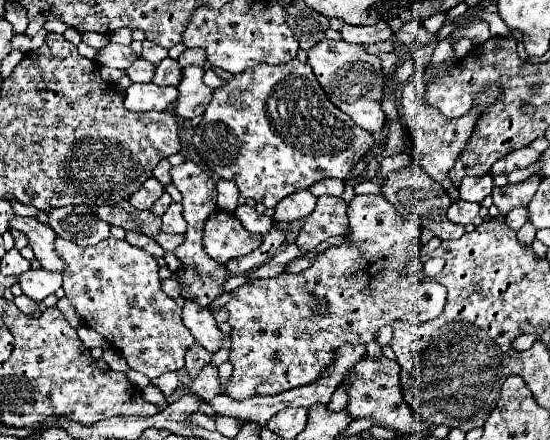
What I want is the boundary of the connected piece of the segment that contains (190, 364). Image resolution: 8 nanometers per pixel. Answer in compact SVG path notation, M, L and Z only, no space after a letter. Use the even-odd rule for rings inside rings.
M194 345L194 347L186 353L186 365L184 365L184 367L186 367L186 371L188 371L190 377L198 377L198 373L202 371L204 365L210 363L210 359L212 359L212 355L210 355L204 347Z

